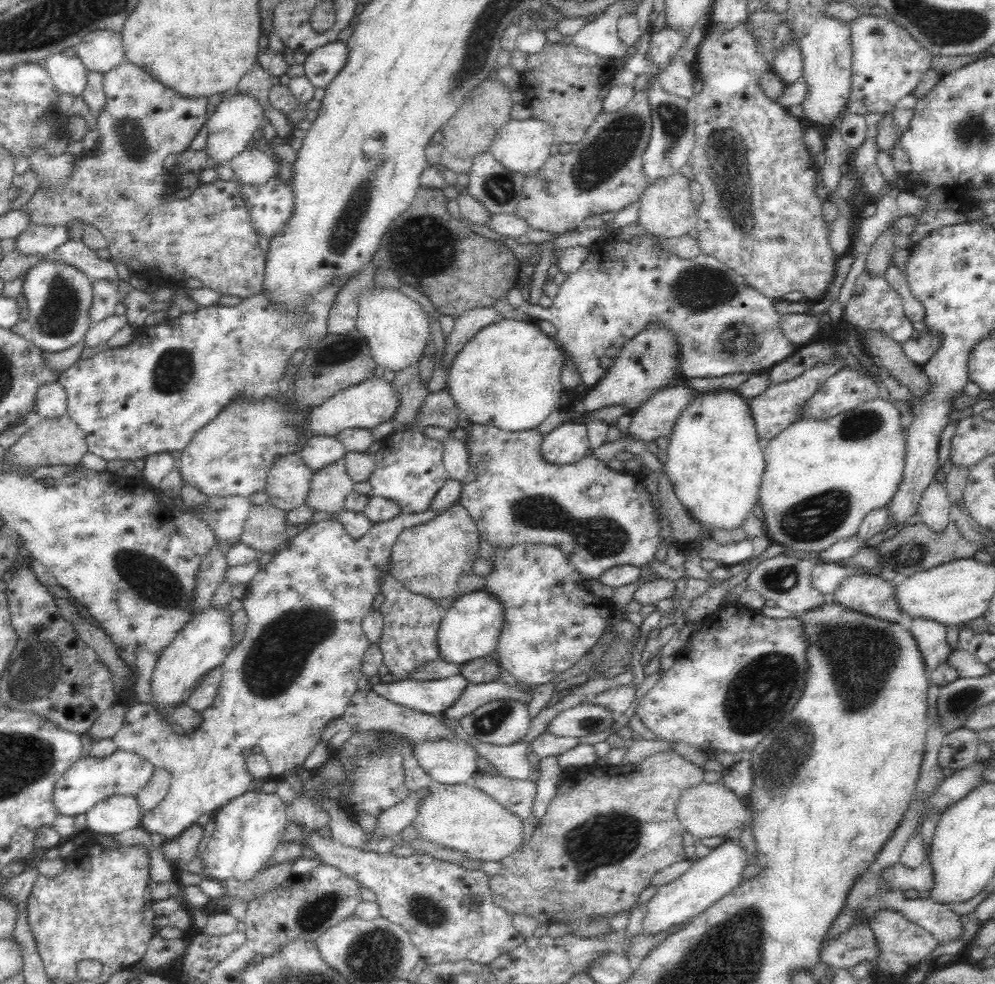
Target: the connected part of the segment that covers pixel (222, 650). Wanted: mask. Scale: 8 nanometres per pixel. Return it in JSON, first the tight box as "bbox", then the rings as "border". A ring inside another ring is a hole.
{"bbox":[151,599,240,724],"border":[[[240,599],[232,600],[232,602],[229,602],[225,607],[216,607],[214,605],[210,605],[207,609],[196,613],[188,622],[185,622],[185,625],[181,626],[181,629],[171,638],[171,641],[162,650],[160,650],[159,658],[155,664],[153,675],[151,676],[151,688],[155,699],[152,708],[155,708],[157,712],[161,712],[161,716],[163,716],[165,720],[167,720],[168,724],[172,722],[168,721],[168,717],[164,715],[164,708],[166,708],[166,706],[170,706],[170,704],[175,704],[176,706],[176,704],[186,703],[186,698],[188,698],[188,696],[190,696],[190,693],[192,693],[196,689],[196,686],[199,684],[203,676],[208,675],[217,666],[221,666],[226,656],[228,656],[228,654],[232,652],[232,649],[235,647],[234,627],[232,627],[232,616],[236,614],[236,610],[238,610],[238,608],[240,608]]]}

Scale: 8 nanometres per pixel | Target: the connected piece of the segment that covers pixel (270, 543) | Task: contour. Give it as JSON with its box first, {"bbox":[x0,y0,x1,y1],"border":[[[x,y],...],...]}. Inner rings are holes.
{"bbox":[239,502,289,560],"border":[[[269,502],[251,506],[239,540],[256,549],[263,560],[271,557],[289,538],[286,512]]]}

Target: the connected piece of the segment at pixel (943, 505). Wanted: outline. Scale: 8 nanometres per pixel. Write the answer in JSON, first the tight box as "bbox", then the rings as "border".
{"bbox":[917,481,951,532],"border":[[[934,481],[922,492],[922,498],[917,513],[922,522],[932,532],[944,532],[951,522],[949,512],[951,503],[945,485],[938,485]]]}

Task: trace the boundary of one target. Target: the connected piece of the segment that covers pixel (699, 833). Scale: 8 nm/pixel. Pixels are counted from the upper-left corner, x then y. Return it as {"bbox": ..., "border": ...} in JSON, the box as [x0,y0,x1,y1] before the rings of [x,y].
{"bbox":[677,782,752,840],"border":[[[702,782],[694,788],[688,788],[678,800],[677,816],[685,831],[696,840],[709,836],[728,837],[730,830],[736,830],[752,822],[745,798],[739,797],[722,782],[710,784]]]}

